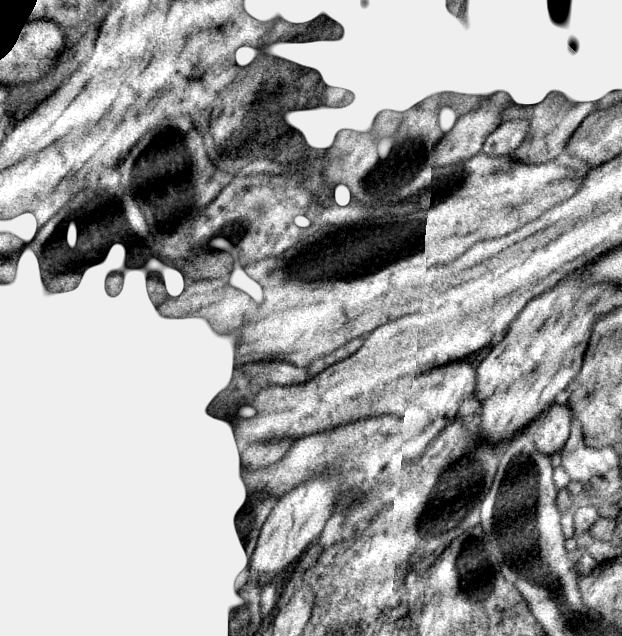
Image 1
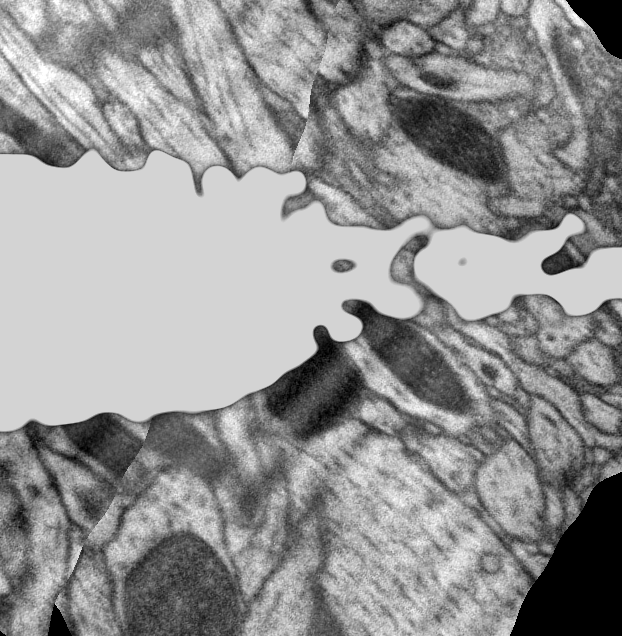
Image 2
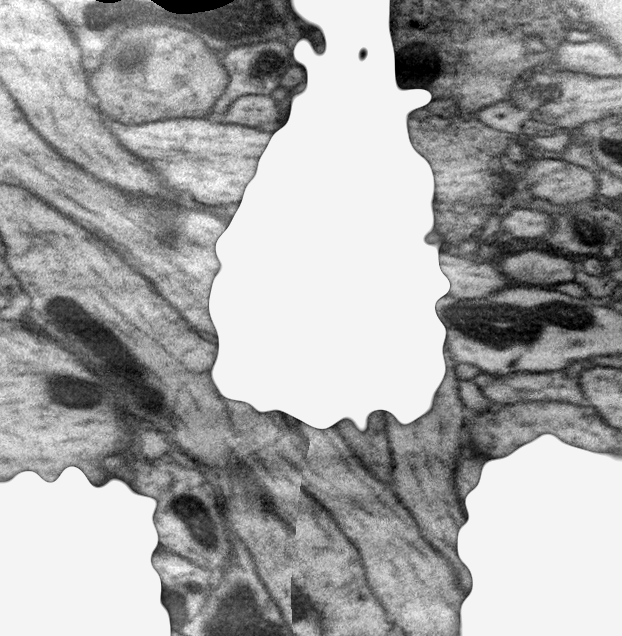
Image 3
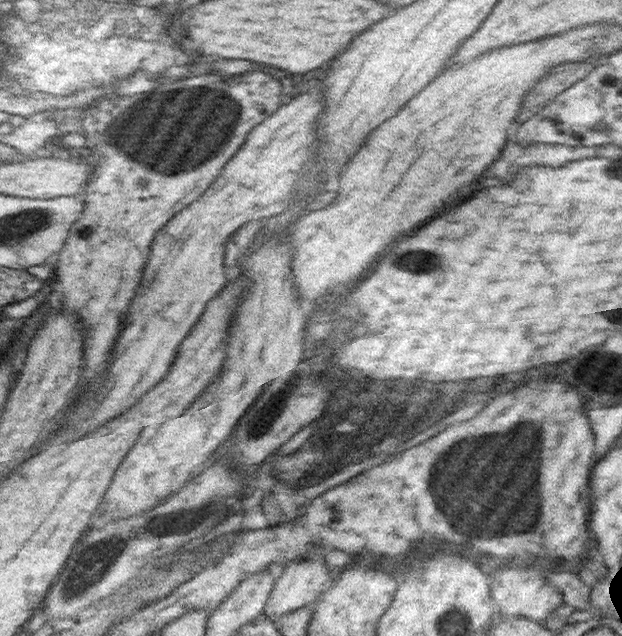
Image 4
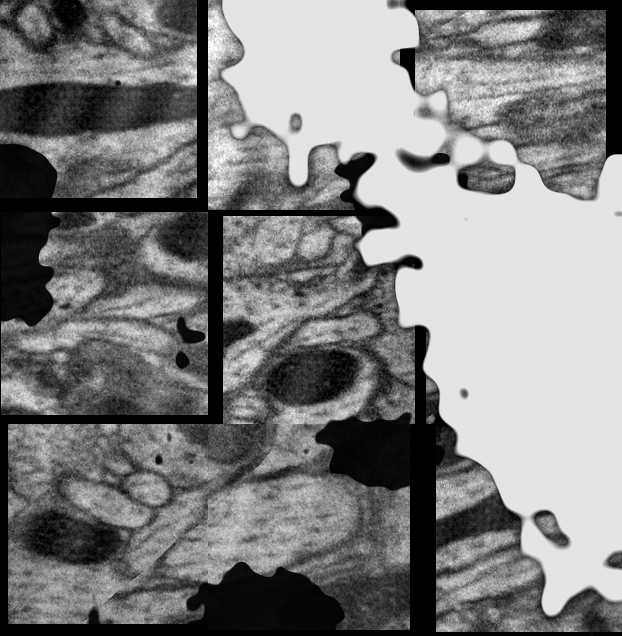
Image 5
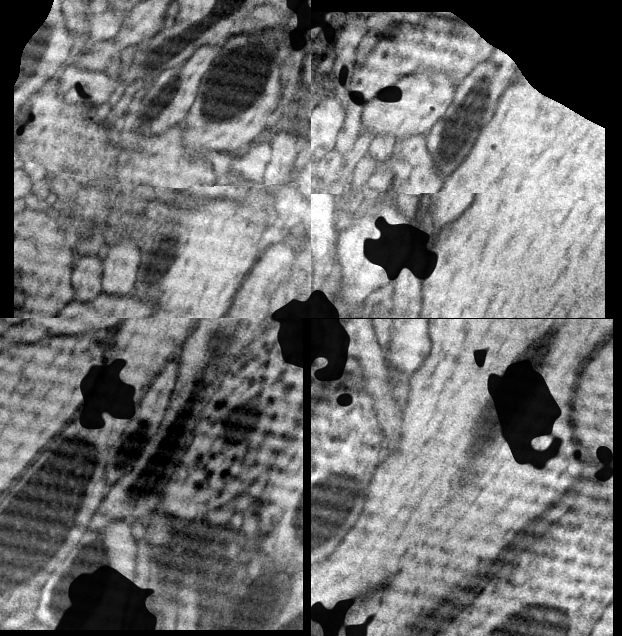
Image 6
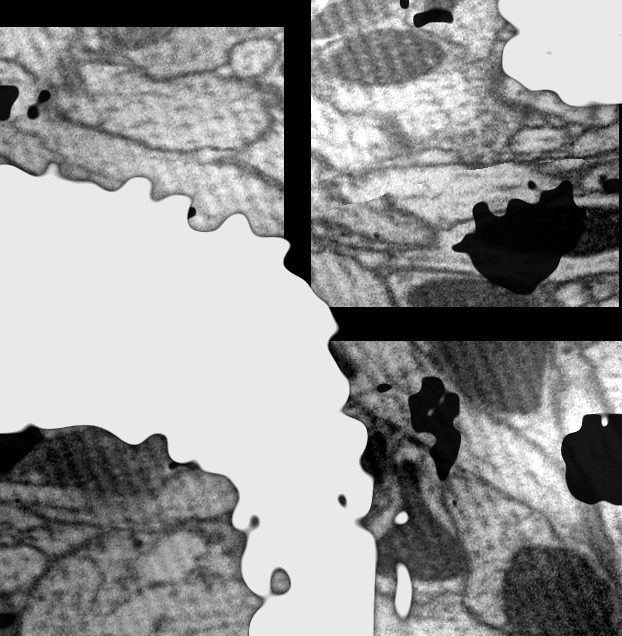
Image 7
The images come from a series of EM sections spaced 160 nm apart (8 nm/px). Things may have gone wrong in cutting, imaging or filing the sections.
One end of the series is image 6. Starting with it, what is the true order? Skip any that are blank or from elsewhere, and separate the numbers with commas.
6, 5, 2, 7, 1, 3, 4

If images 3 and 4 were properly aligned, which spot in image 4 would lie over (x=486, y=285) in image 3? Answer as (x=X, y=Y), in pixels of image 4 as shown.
(x=38, y=186)

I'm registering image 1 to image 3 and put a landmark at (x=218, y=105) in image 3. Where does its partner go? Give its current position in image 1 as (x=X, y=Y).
(x=571, y=411)

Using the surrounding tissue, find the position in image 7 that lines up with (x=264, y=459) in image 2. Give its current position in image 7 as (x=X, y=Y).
(x=520, y=446)

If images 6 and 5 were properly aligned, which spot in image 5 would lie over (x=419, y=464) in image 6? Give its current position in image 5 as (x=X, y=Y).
(x=123, y=62)

